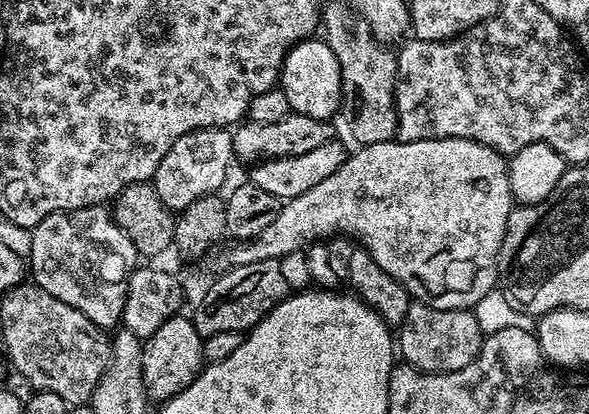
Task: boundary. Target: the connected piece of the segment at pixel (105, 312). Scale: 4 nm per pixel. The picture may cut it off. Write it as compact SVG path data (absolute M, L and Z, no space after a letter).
M98 205L74 211L56 211L43 217L43 221L39 221L39 225L32 228L30 235L33 236L29 239L29 251L27 250L27 271L32 282L51 293L51 297L59 297L63 305L79 309L79 313L83 313L87 321L95 321L97 327L116 328L121 323L125 294L129 288L131 251L120 227L113 219L112 210L108 206Z

